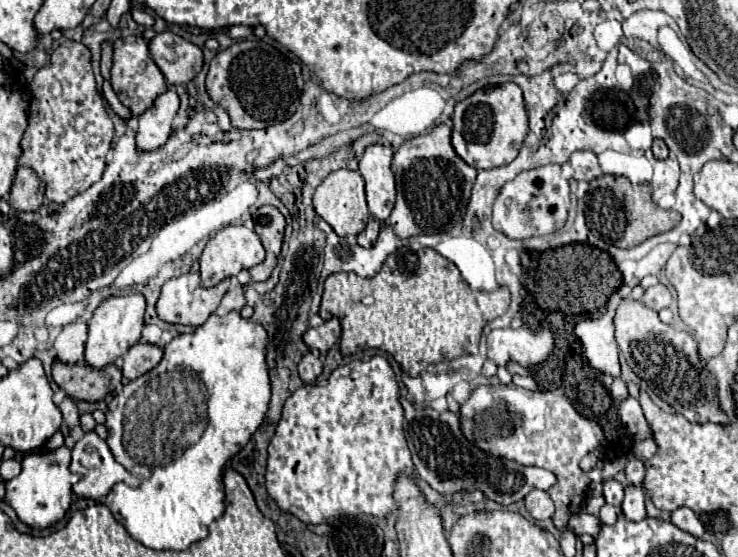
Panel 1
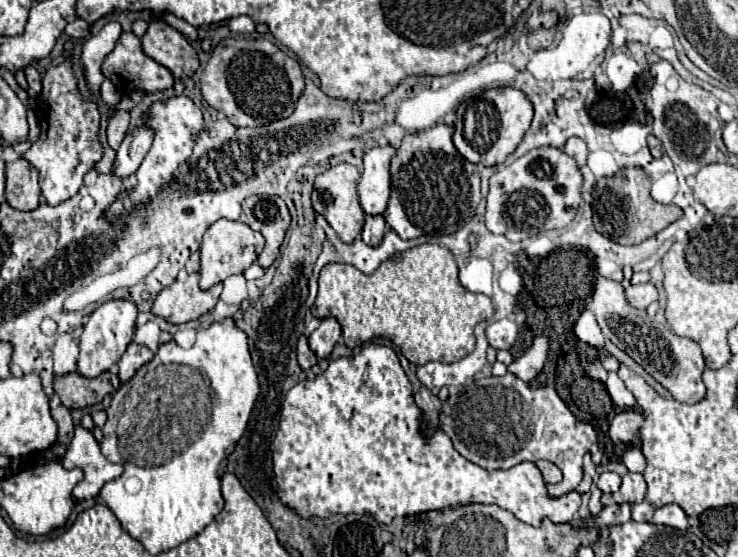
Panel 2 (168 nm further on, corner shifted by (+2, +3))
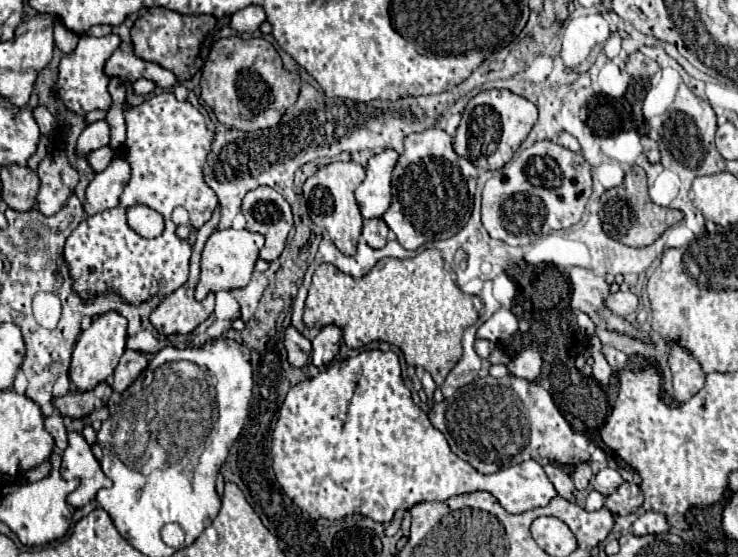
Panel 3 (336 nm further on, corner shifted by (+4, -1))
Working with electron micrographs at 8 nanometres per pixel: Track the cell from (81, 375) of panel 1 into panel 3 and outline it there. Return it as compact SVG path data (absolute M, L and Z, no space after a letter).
M100 383L92 391L70 391L58 399L54 399L56 409L72 419L82 419L90 415L94 409L100 409L106 405L112 389L106 383Z

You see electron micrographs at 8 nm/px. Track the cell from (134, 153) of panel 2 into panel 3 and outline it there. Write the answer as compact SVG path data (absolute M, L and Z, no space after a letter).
M114 157L114 161L90 181L82 203L84 213L96 215L100 211L116 207L128 179L130 179L130 165L122 157Z

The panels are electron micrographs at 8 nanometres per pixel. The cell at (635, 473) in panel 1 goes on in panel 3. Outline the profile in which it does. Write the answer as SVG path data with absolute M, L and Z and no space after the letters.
M622 483L612 495L606 497L606 509L614 515L630 515L640 509L644 495L636 483Z

